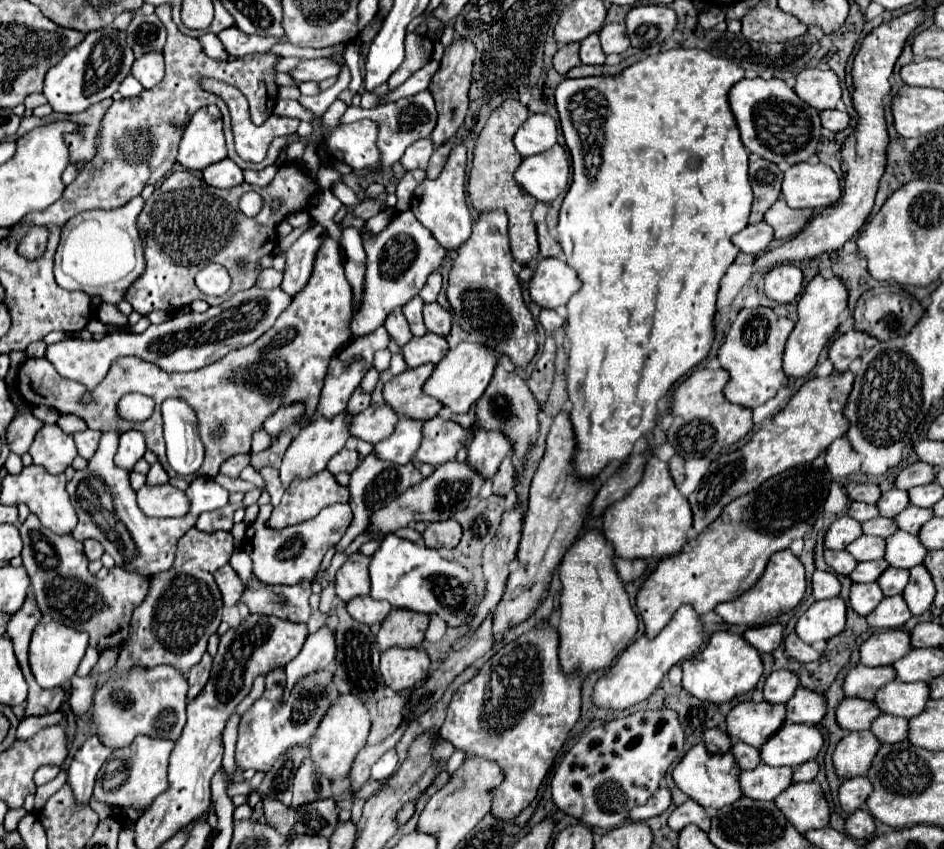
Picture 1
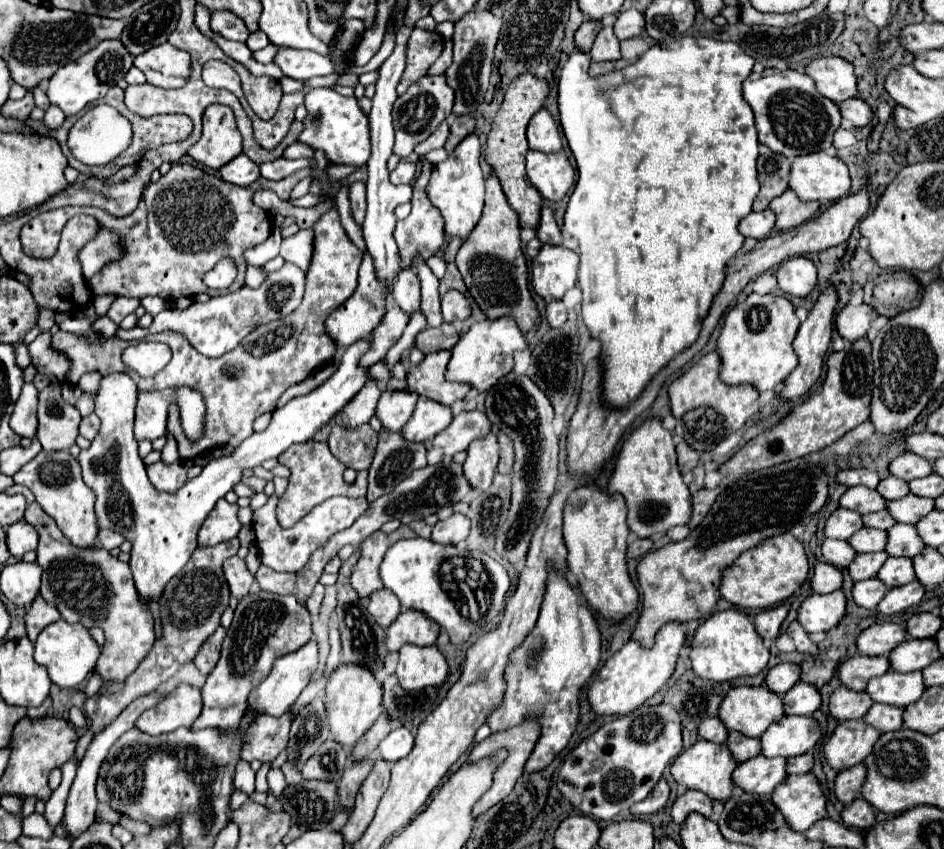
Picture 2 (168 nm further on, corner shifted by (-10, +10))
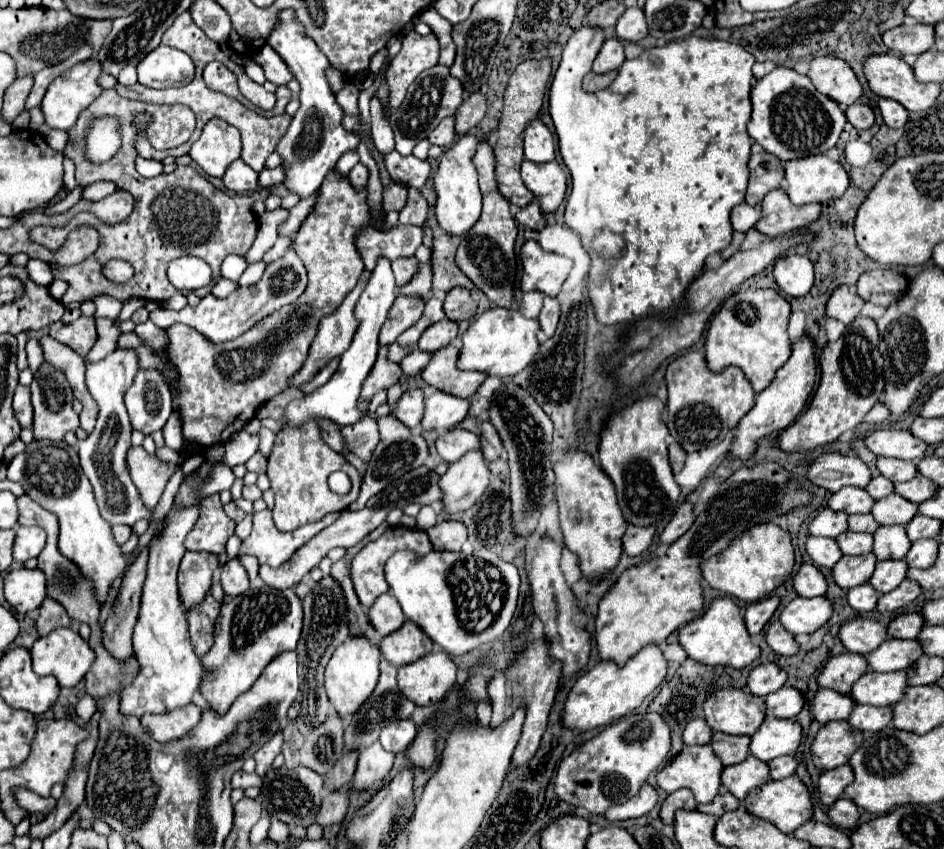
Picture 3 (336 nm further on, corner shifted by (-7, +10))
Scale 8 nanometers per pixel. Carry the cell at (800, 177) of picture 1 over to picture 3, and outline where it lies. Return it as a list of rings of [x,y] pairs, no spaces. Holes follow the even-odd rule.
[[[824,154],[790,160],[784,170],[788,196],[796,206],[840,198],[850,184],[844,166]]]

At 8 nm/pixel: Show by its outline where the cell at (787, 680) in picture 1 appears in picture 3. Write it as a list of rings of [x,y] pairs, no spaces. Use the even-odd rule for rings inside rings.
[[[760,664],[748,676],[748,690],[756,696],[768,696],[780,690],[788,680],[788,674],[778,664]]]

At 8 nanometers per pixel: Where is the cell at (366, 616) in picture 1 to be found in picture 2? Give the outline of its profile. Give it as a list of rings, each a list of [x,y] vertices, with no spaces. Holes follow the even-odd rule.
[[[379,590],[375,594],[369,596],[369,604],[367,610],[371,612],[371,616],[375,618],[375,622],[383,628],[389,628],[393,624],[393,620],[401,614],[399,608],[399,600],[391,590]]]

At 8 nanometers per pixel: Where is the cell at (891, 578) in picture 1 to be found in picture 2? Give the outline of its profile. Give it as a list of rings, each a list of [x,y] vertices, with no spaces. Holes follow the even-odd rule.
[[[889,558],[877,576],[887,588],[897,588],[909,584],[915,578],[911,558]]]

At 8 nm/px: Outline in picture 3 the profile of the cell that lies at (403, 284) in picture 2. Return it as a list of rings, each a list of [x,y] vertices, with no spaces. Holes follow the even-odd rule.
[[[398,258],[392,262],[392,272],[396,276],[396,286],[402,288],[408,280],[412,280],[412,274],[418,268],[418,260],[416,258]]]

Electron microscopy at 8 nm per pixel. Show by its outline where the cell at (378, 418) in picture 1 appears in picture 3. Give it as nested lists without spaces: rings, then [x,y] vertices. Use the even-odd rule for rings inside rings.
[[[420,388],[406,390],[392,410],[392,416],[402,424],[406,424],[408,428],[418,426],[422,420],[422,414],[424,414],[424,394]]]

